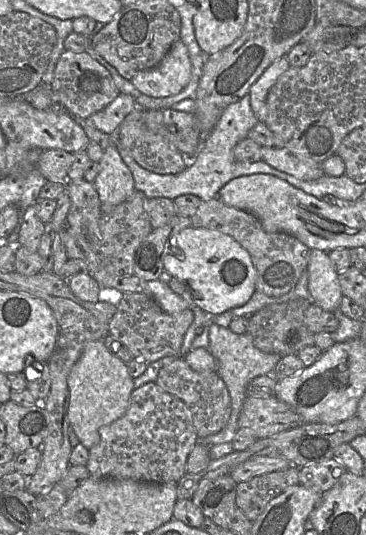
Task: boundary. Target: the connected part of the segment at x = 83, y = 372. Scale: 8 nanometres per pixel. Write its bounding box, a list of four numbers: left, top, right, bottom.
[68,341,134,450]

